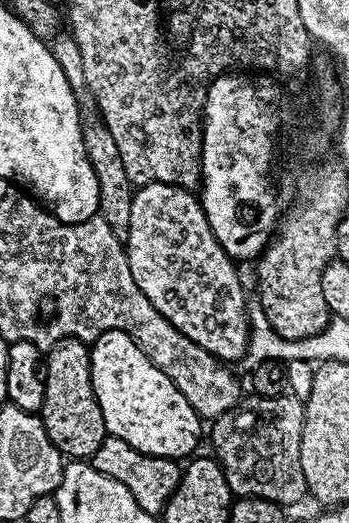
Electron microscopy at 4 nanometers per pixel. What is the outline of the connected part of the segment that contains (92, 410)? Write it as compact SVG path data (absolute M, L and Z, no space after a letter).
M57 339L56 344L47 348L46 358L42 363L42 374L44 376L44 404L40 406L38 414L44 421L44 428L50 441L58 448L61 456L69 460L91 460L98 445L102 445L102 441L108 435L108 430L92 384L92 357L89 344L83 339Z

